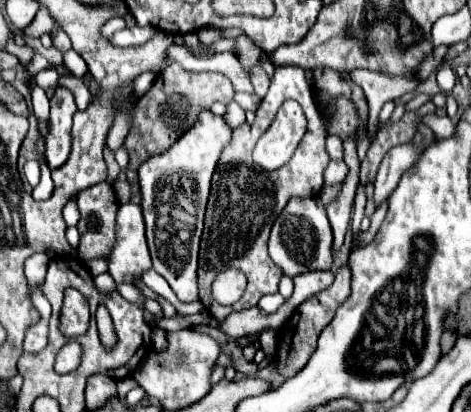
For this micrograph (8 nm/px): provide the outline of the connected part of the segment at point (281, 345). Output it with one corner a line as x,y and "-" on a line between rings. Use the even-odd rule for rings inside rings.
341,267
339,273
335,275
335,281
329,289
317,293
315,297
311,297
309,301
305,301
291,317
285,325
281,325
277,329
277,361
275,361
275,369
281,375
295,375
299,369
305,367
305,363
309,361
311,353
317,347
317,337
321,333
321,329
325,325
331,323
337,307
349,297
349,281
351,281
351,273
347,267

